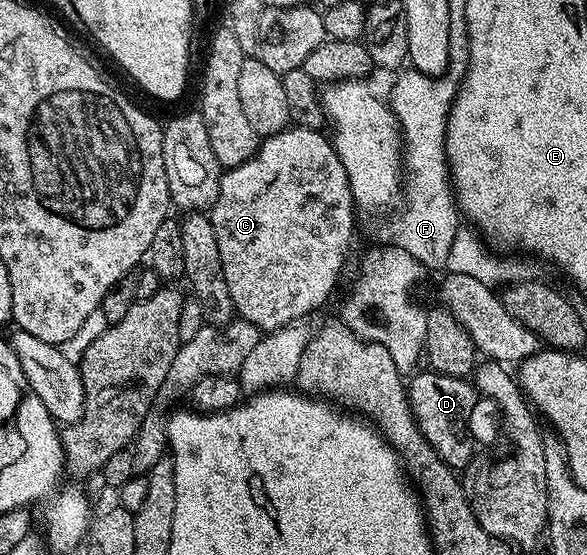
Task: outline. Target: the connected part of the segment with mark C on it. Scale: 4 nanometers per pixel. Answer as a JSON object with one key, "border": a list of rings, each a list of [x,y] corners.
{"border":[[[289,125],[283,131],[267,136],[257,146],[251,159],[237,167],[227,168],[221,174],[218,201],[214,201],[214,205],[210,208],[210,218],[214,225],[214,233],[218,237],[218,253],[222,253],[222,273],[226,273],[226,285],[230,289],[235,314],[259,327],[261,332],[267,333],[303,320],[311,311],[322,306],[331,297],[332,290],[340,279],[340,270],[344,267],[344,254],[352,243],[352,230],[356,227],[355,214],[357,215],[357,212],[354,210],[346,169],[342,169],[342,161],[332,145],[331,138],[323,130],[315,127]]]}

